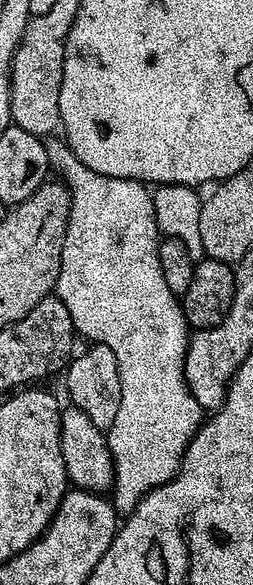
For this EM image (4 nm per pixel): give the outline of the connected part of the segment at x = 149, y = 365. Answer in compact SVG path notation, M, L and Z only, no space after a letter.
M51 138L46 141L47 162L52 169L55 168L64 184L71 192L71 209L69 210L69 222L65 230L63 239L63 249L61 250L61 266L59 267L59 280L55 283L54 291L57 293L61 302L65 302L65 310L69 310L69 318L73 318L73 326L80 337L83 336L91 344L104 344L113 350L113 358L117 358L117 370L121 374L121 407L117 409L117 418L113 418L111 427L106 429L107 445L111 451L111 457L115 463L115 482L113 485L113 503L116 513L129 514L139 505L139 499L152 492L157 486L168 484L175 479L175 473L179 470L179 464L183 460L183 451L187 448L195 431L205 419L205 411L198 402L197 398L190 392L183 376L183 360L186 358L187 343L189 339L189 325L183 316L183 305L177 296L171 292L165 282L165 274L161 270L159 261L159 245L161 243L161 233L155 215L153 214L153 202L151 192L146 183L137 180L126 180L125 178L113 178L105 174L97 174L97 170L89 170L75 157L75 151L69 147L66 139Z

